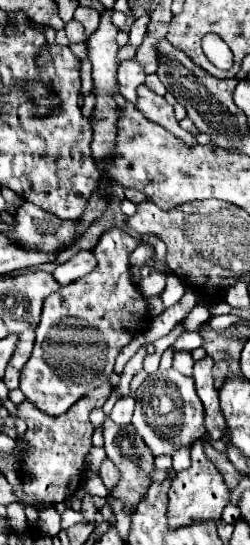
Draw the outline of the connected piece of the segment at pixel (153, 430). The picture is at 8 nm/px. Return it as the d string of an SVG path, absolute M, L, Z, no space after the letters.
M169 369L165 377L149 375L135 391L135 413L131 425L143 437L145 445L155 457L173 455L181 447L191 447L207 433L203 429L203 403L195 393L193 377L185 377L175 369Z

